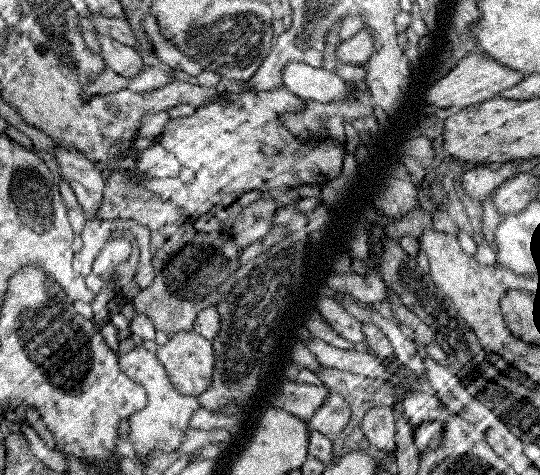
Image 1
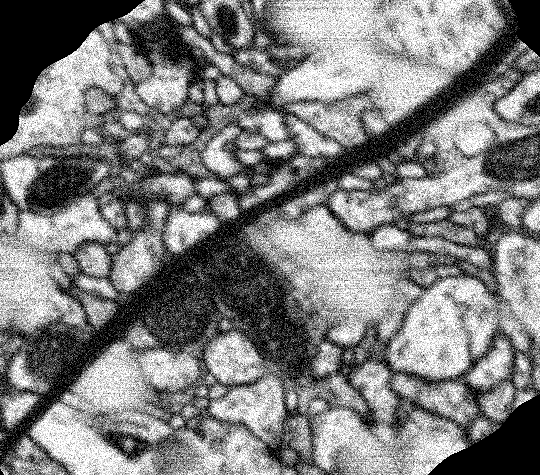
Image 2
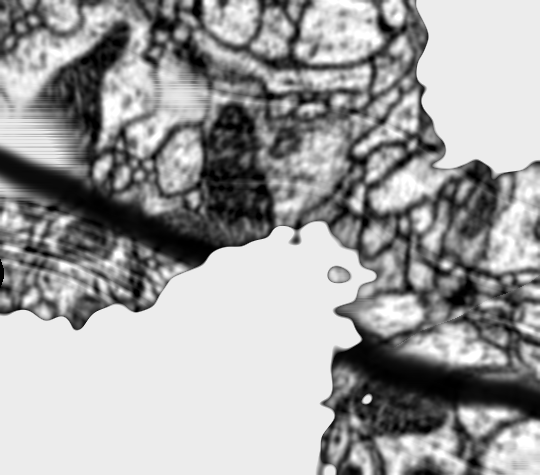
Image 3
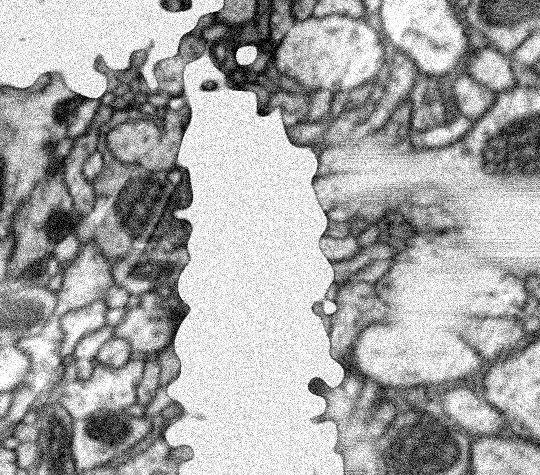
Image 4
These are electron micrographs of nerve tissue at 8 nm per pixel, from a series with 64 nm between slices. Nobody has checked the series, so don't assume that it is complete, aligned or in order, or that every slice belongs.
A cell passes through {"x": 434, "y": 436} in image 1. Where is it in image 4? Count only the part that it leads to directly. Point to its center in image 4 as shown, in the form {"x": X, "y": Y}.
{"x": 487, "y": 66}

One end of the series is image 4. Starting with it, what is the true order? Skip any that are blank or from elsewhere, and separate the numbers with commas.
4, 2, 3, 1

